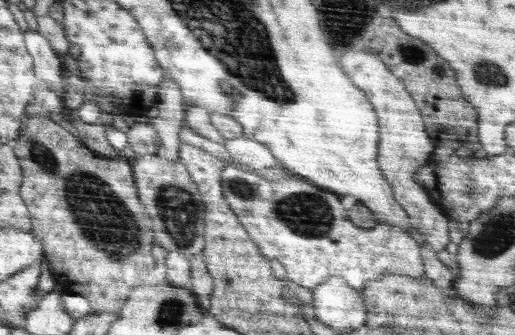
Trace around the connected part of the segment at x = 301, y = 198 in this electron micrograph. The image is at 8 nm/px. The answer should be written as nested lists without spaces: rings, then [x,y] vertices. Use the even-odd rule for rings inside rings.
[[[227,165],[222,170],[221,180],[225,202],[229,203],[250,237],[259,242],[263,256],[281,262],[289,278],[311,293],[329,277],[344,278],[349,286],[360,291],[368,282],[379,280],[387,274],[402,274],[411,278],[422,278],[425,275],[422,245],[418,237],[386,223],[377,222],[371,229],[357,227],[353,220],[349,222],[347,212],[341,208],[335,194],[325,192],[325,189],[303,177],[291,174],[279,181],[271,181],[257,175],[256,171]]]

